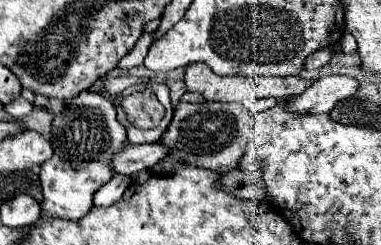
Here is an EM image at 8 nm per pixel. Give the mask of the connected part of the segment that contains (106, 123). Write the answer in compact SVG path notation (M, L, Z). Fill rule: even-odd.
M83 91L71 101L61 115L53 121L53 157L41 165L43 187L43 219L81 221L93 207L93 193L111 181L113 173L105 167L105 159L125 145L125 127L115 117L115 107L103 95Z

